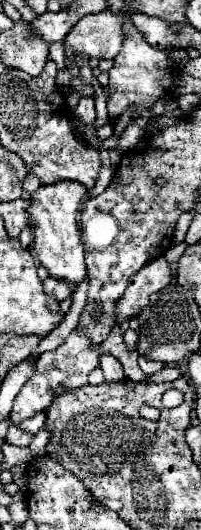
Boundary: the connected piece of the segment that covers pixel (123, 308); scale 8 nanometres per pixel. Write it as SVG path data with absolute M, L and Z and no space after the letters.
M156 258L148 262L138 274L134 274L128 280L128 288L124 292L124 298L116 302L116 326L120 326L124 320L136 316L142 306L148 304L148 296L162 290L170 282L170 264L162 258Z

